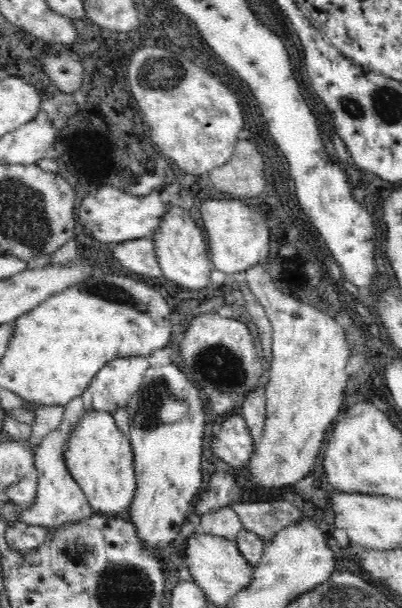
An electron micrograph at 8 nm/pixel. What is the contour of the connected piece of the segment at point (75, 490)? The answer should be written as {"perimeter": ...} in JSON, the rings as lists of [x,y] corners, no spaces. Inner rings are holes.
{"perimeter":[[[81,397],[69,401],[64,406],[65,414],[63,420],[56,430],[50,431],[36,447],[34,462],[38,474],[37,497],[29,509],[22,510],[20,520],[27,525],[41,525],[49,528],[59,528],[63,524],[78,522],[88,517],[95,517],[96,513],[90,506],[87,496],[82,488],[70,475],[65,462],[65,445],[69,441],[69,435],[73,429],[77,429],[77,423],[81,421],[86,413],[85,403]]]}

